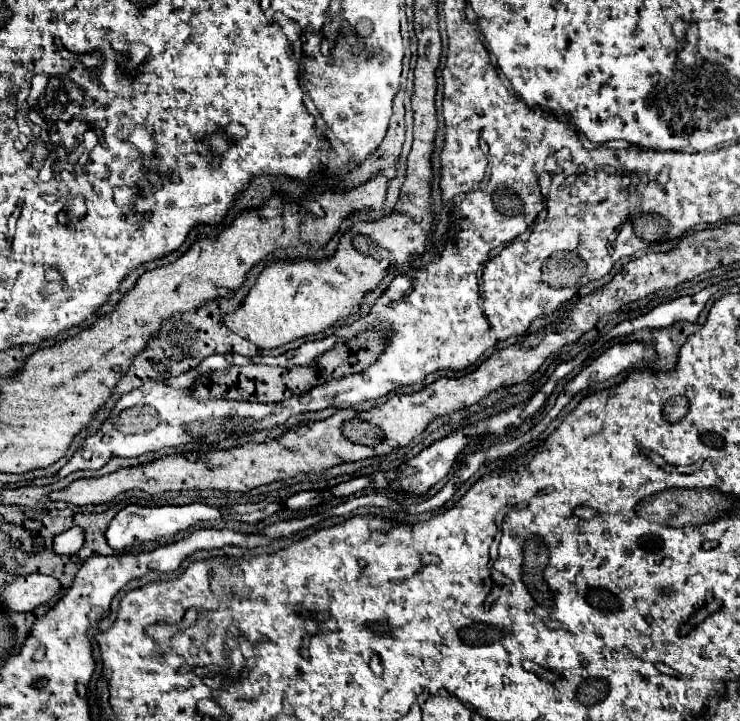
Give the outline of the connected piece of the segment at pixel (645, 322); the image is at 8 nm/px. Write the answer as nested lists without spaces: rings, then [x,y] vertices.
[[[707,287],[691,297],[679,297],[675,301],[669,303],[661,303],[655,309],[651,309],[647,315],[635,319],[635,321],[626,320],[614,328],[607,334],[600,337],[590,348],[590,352],[595,352],[601,348],[606,342],[617,337],[625,337],[631,335],[635,331],[641,329],[667,329],[679,321],[689,321],[689,323],[697,323],[699,313],[703,311],[705,303],[711,299],[711,295],[717,291],[719,287]]]

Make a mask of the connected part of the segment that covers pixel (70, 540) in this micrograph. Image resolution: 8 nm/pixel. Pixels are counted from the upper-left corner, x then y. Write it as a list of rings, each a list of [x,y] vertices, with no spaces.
[[[71,527],[69,531],[63,531],[55,537],[55,553],[65,553],[73,555],[81,549],[83,545],[83,529],[81,527]]]

